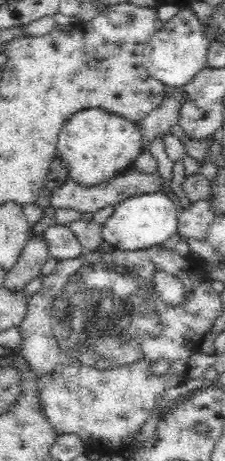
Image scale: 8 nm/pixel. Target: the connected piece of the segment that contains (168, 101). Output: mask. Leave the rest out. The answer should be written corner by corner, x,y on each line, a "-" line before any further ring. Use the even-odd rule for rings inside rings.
177,91
175,94
168,95
161,107
149,111
149,114
140,120
138,127
141,131
142,152
147,152
154,140
169,134
173,124
178,124
178,109
181,109
181,104
182,92

